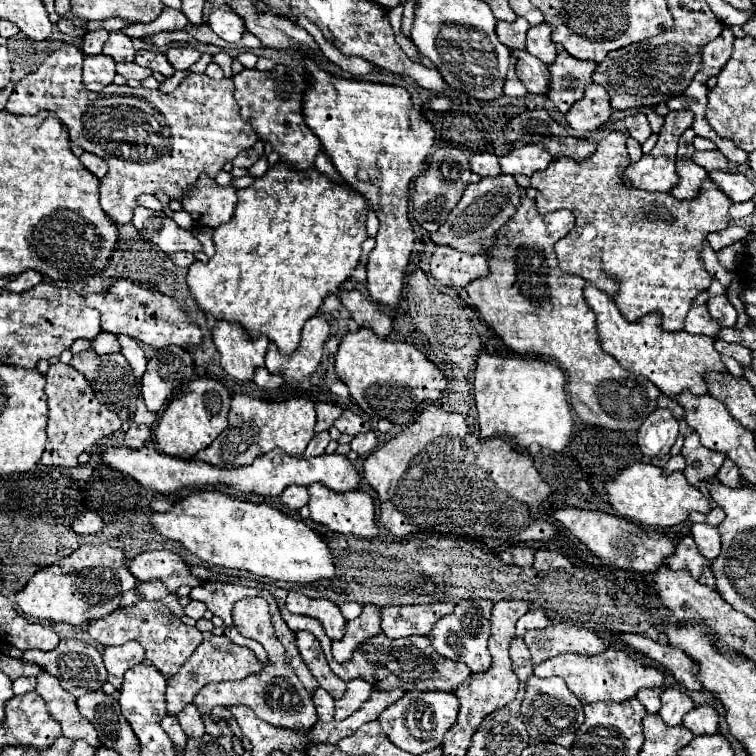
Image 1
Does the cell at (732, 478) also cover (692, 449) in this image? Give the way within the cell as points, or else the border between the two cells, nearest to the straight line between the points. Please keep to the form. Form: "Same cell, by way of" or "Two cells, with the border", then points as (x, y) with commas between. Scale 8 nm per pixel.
Two cells, with the border (715, 479), (726, 458)

